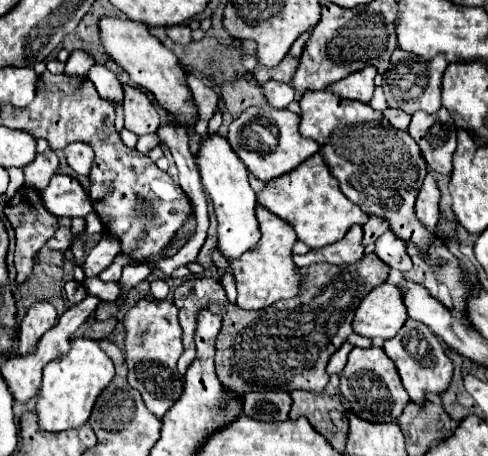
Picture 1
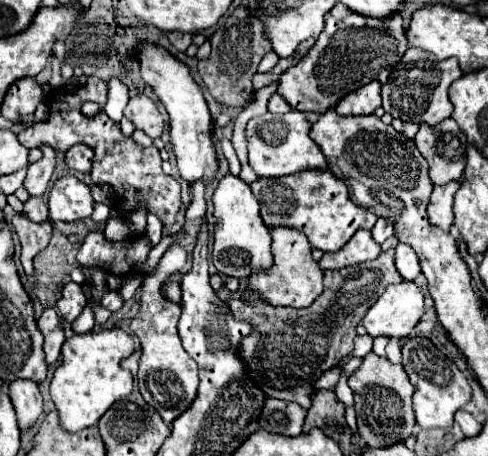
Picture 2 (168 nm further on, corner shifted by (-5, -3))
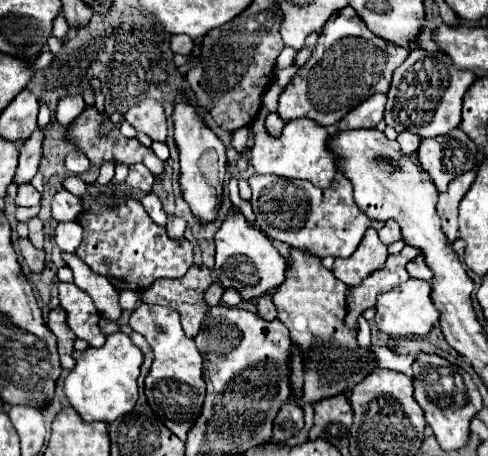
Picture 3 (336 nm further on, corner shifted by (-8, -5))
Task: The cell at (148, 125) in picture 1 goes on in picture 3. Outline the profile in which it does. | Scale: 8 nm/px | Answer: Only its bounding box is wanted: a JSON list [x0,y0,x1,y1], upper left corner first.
[124,99,166,141]

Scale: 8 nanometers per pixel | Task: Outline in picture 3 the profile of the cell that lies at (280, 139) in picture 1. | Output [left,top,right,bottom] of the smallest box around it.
[250,109,336,187]

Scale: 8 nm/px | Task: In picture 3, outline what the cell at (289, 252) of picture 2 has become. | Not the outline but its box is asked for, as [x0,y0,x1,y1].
[274,249,374,407]

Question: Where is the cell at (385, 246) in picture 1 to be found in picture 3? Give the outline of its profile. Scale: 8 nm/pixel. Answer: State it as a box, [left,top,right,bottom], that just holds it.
[406,255,432,281]

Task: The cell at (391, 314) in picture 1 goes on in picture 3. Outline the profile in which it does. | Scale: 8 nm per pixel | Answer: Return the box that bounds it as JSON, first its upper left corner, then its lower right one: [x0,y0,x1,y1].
[376,279,440,339]

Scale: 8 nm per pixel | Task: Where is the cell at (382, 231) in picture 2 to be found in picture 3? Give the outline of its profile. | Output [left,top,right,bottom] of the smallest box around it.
[378,219,402,245]

